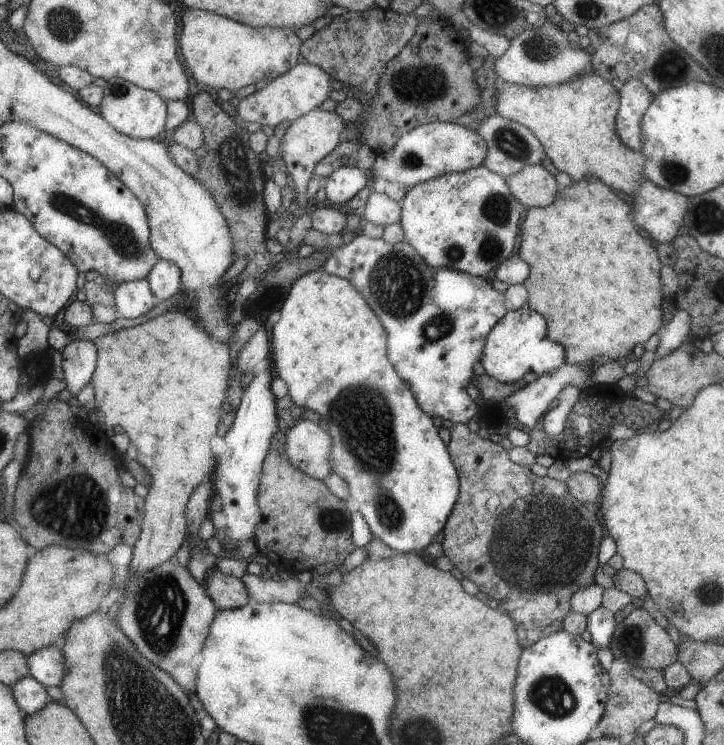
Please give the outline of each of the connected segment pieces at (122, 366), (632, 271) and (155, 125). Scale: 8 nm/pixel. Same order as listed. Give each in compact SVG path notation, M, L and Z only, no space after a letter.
M166 312L138 326L122 328L94 340L97 366L92 376L92 388L98 411L104 414L99 427L110 430L120 426L136 448L136 461L146 468L152 477L147 501L147 519L143 531L134 546L134 557L129 565L136 576L156 568L176 556L186 538L186 502L196 486L210 476L214 468L210 440L220 424L220 406L228 390L228 370L232 364L228 344L216 342L204 330L180 312Z
M587 175L582 180L574 181L573 185L567 186L564 190L556 192L556 204L552 204L552 208L528 208L524 216L522 232L520 232L520 248L517 249L517 254L530 264L530 278L523 284L529 293L527 305L534 312L538 312L540 316L544 316L547 320L547 339L556 344L560 344L564 348L565 363L567 364L582 364L590 363L598 356L604 356L609 361L622 360L626 362L628 359L633 359L634 346L646 342L654 332L658 333L658 328L664 324L662 322L662 282L660 282L660 266L662 261L658 260L658 252L652 246L652 242L644 236L640 236L638 228L634 226L634 214L632 208L626 200L622 200L610 186L604 184L600 178Z
M114 78L106 81L103 87L103 98L100 102L100 112L104 120L116 129L116 132L130 138L156 138L164 130L166 122L166 102L159 93L139 88L123 79Z

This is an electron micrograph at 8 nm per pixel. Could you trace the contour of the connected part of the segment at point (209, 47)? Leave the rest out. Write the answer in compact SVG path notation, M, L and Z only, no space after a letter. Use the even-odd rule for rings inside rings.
M190 7L182 14L182 29L180 30L180 52L184 56L184 64L188 66L188 72L192 72L192 78L199 87L204 90L217 91L226 88L236 94L241 88L250 86L263 78L272 80L284 75L290 68L296 67L300 58L300 38L294 34L294 30L279 27L260 27L239 24L228 17L214 12L206 12Z

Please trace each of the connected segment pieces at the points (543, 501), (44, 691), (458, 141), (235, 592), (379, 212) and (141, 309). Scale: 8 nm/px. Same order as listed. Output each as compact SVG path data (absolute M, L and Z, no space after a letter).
M452 423L449 430L452 433L452 439L450 440L450 444L448 444L448 449L450 450L452 463L459 477L460 494L456 506L454 506L443 528L444 540L442 540L442 548L444 549L444 556L452 562L452 565L456 567L462 578L468 578L468 580L474 582L484 594L488 594L490 599L498 601L498 610L512 617L518 629L519 643L522 645L523 649L526 649L544 637L554 632L558 633L562 631L562 624L565 623L567 617L572 614L572 596L575 595L580 588L590 586L590 584L596 584L595 572L598 568L598 548L600 548L600 540L604 538L602 526L600 526L596 514L594 514L590 508L586 508L583 503L578 502L575 496L572 496L566 483L552 480L552 478L549 477L539 478L532 473L530 467L515 464L515 462L511 460L509 453L504 450L500 443L495 444L490 440L480 438L478 434L474 434L474 432L466 426L466 423Z
M33 675L18 680L12 686L12 690L14 690L16 699L26 714L40 712L52 700L48 694L48 688Z
M430 122L402 134L388 152L374 155L370 174L386 182L398 182L412 188L416 184L434 180L436 176L465 172L481 166L487 155L487 141L475 130L455 123Z
M215 568L205 582L208 594L221 610L240 608L250 601L246 586L236 576L229 576Z
M372 190L360 214L373 224L382 227L394 225L402 219L402 205L390 196Z
M144 278L118 285L113 294L118 318L138 318L155 307L154 295Z

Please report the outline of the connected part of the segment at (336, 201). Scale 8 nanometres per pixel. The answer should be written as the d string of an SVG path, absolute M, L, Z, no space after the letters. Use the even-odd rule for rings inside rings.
M342 166L332 172L324 182L326 204L342 206L347 204L366 184L371 184L363 170L358 167Z

